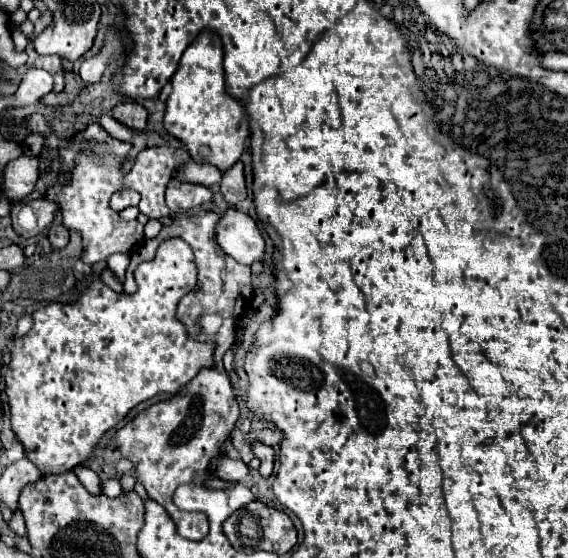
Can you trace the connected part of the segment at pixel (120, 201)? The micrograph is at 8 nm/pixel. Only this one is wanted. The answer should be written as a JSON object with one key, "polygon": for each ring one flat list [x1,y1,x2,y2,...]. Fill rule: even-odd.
{"polygon":[[131,189,118,191,118,193,112,195,112,199,110,199,110,207,112,207,116,213,120,213,122,209,137,206,140,198,140,194]]}

